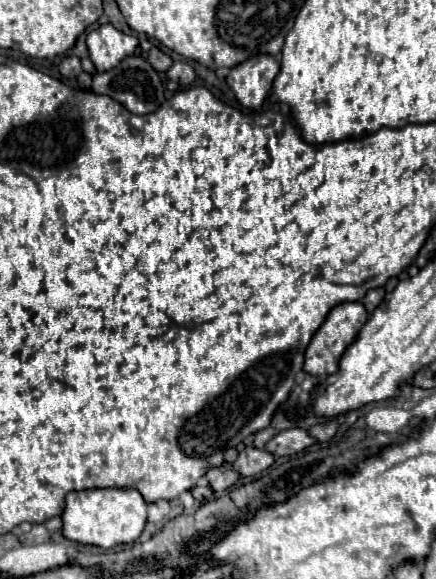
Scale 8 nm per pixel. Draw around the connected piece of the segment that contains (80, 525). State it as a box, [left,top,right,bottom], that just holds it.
[63,488,147,548]

